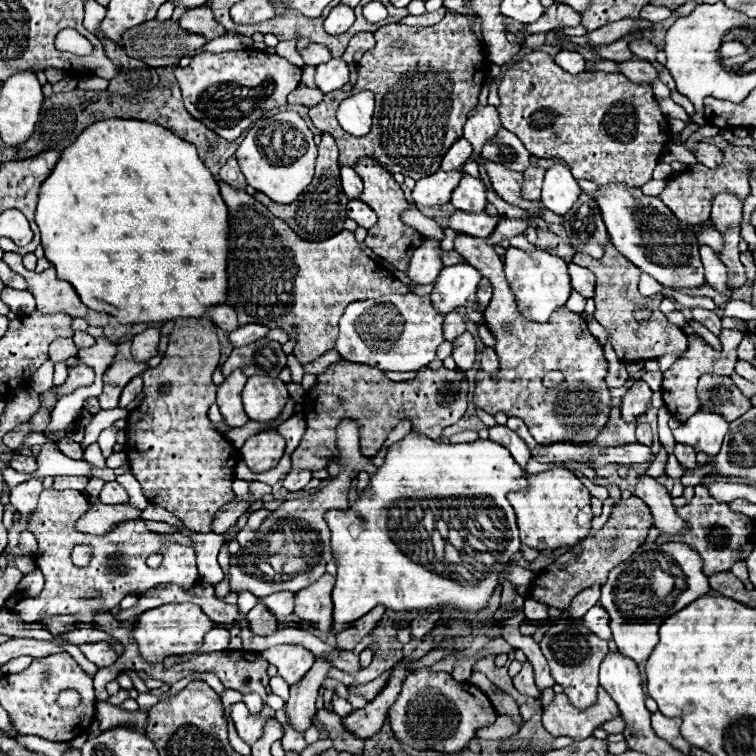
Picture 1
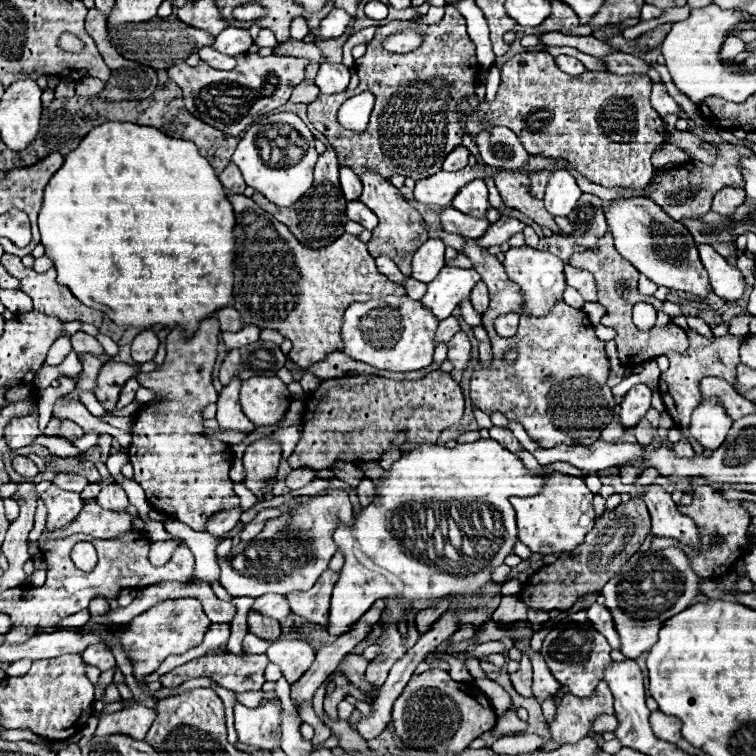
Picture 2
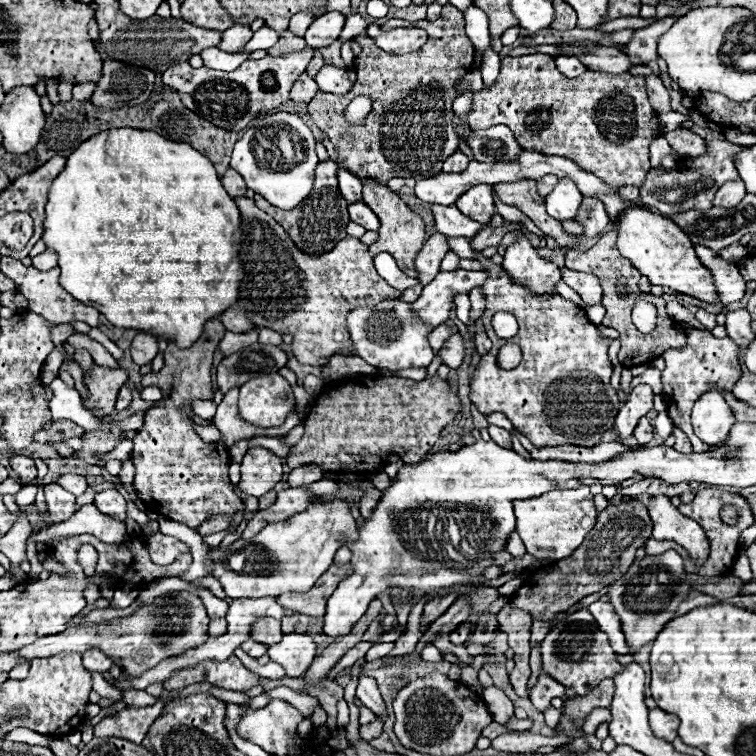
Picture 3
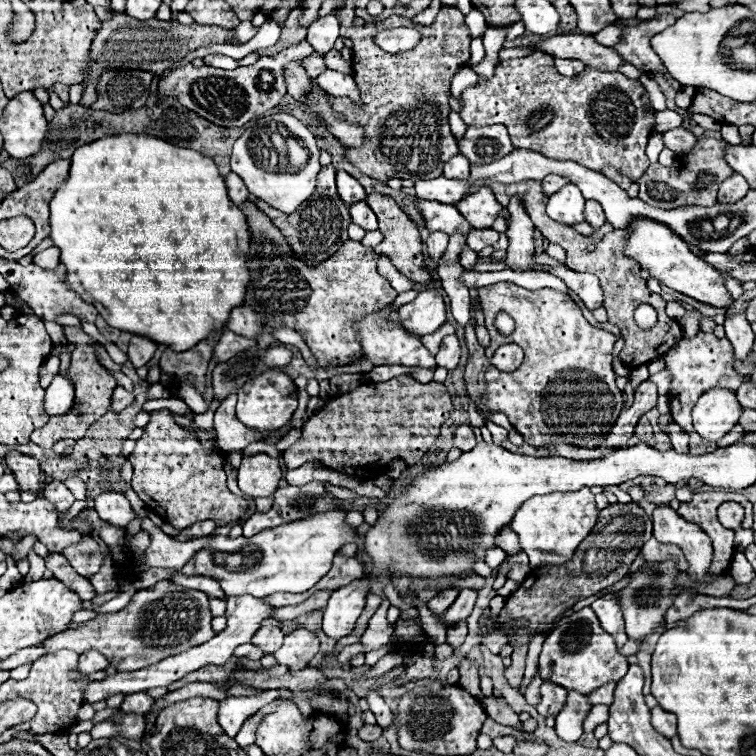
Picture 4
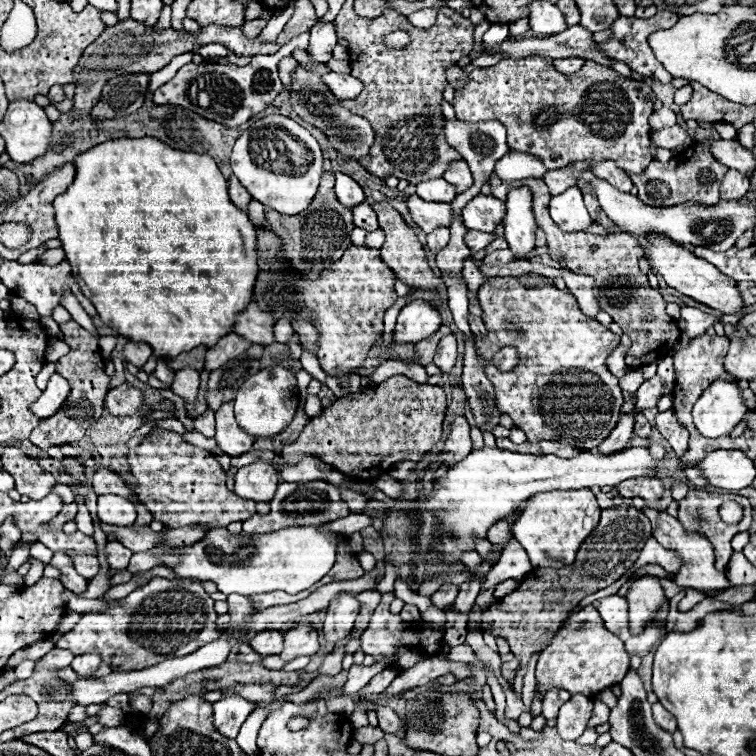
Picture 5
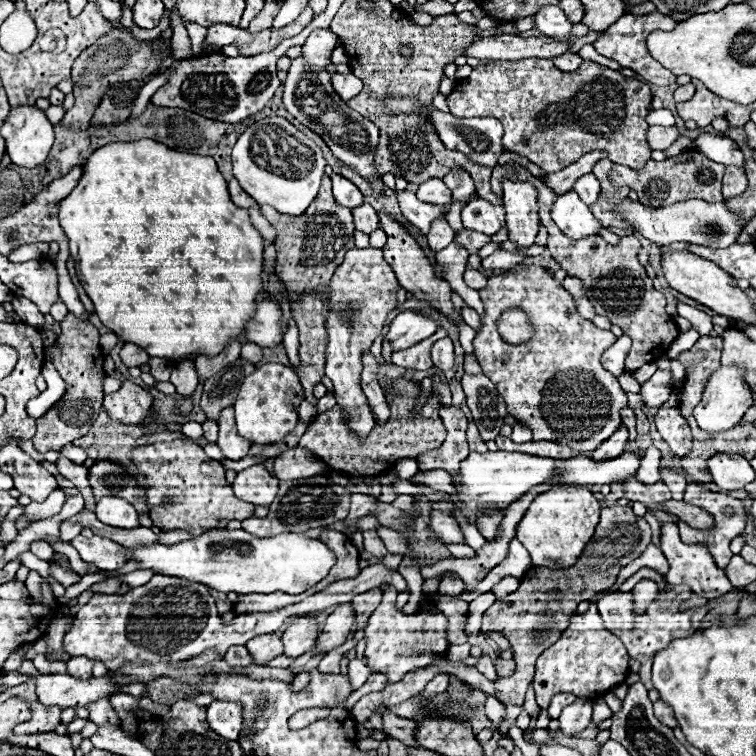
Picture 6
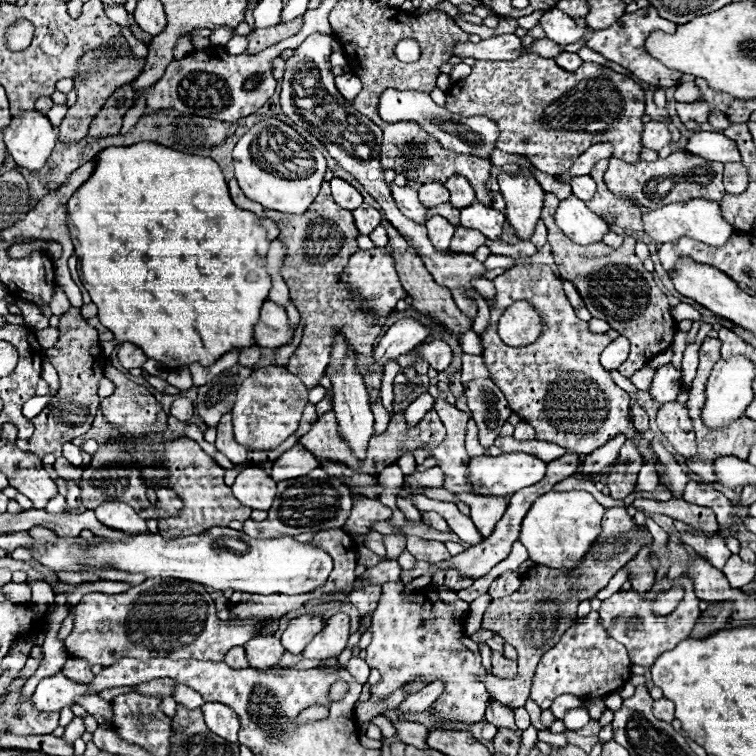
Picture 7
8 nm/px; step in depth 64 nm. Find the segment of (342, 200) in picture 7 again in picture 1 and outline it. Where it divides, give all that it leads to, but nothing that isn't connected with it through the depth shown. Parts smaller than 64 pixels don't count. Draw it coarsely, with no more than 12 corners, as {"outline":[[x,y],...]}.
{"outline":[[352,166],[340,168],[342,188],[348,198],[362,194],[362,180]]}

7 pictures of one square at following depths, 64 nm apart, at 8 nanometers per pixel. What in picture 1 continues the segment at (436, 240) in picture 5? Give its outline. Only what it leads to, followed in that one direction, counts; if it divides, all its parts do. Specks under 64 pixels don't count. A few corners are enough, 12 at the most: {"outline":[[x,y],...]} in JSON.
{"outline":[[438,244],[414,250],[406,276],[410,284],[432,284],[444,264]]}

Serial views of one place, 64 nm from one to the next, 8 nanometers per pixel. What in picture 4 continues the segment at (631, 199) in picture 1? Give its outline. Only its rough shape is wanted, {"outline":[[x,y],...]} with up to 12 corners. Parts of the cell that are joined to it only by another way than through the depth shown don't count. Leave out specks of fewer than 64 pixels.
{"outline":[[634,218],[624,254],[698,302],[732,306],[720,272],[666,224]]}

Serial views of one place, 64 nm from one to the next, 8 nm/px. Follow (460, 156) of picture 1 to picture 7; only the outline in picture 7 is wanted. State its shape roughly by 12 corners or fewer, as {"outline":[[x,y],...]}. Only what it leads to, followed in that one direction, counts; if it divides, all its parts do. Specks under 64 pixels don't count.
{"outline":[[450,176],[450,204],[466,208],[474,202],[474,190],[466,178]]}

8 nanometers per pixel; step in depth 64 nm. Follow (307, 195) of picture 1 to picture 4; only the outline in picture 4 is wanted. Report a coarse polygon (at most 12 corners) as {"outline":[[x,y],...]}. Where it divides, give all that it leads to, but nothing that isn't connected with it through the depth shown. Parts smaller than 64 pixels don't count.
{"outline":[[322,166],[294,214],[256,200],[296,256],[326,260],[348,240],[348,206],[336,170]]}

